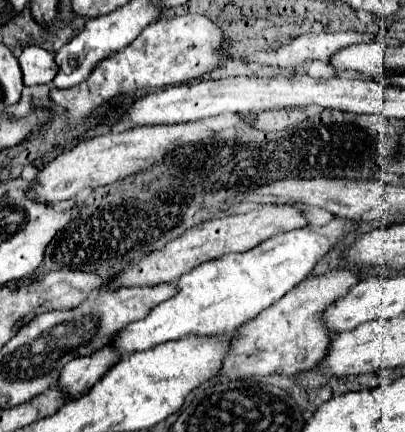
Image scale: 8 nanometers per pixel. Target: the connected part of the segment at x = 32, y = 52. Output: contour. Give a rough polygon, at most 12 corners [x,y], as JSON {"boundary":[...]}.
{"boundary":[[24,48],[18,62],[24,86],[48,84],[58,74],[54,56]]}

